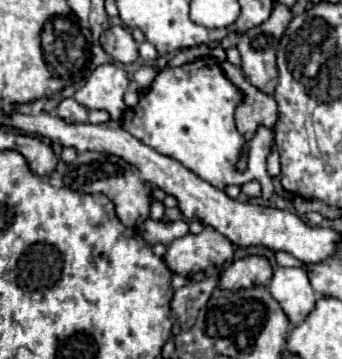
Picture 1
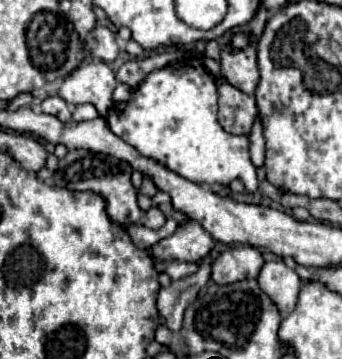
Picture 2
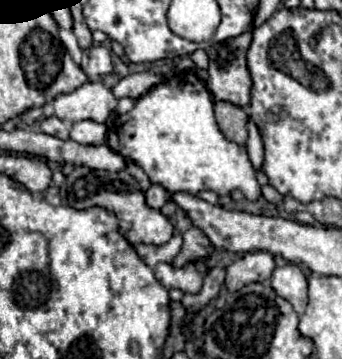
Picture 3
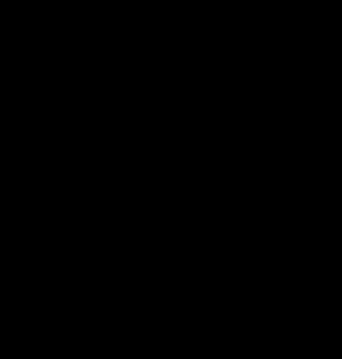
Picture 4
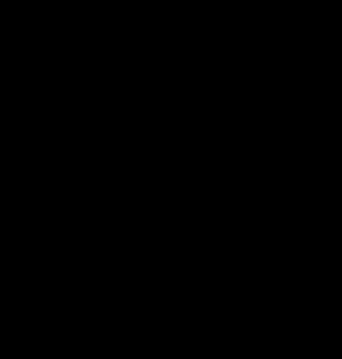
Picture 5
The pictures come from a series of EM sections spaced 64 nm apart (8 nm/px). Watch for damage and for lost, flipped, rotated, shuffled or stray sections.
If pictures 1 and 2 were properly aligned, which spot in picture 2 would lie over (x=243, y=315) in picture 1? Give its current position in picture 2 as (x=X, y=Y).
(x=231, y=312)

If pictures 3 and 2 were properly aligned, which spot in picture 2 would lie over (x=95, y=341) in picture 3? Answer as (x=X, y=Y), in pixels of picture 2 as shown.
(x=81, y=322)

